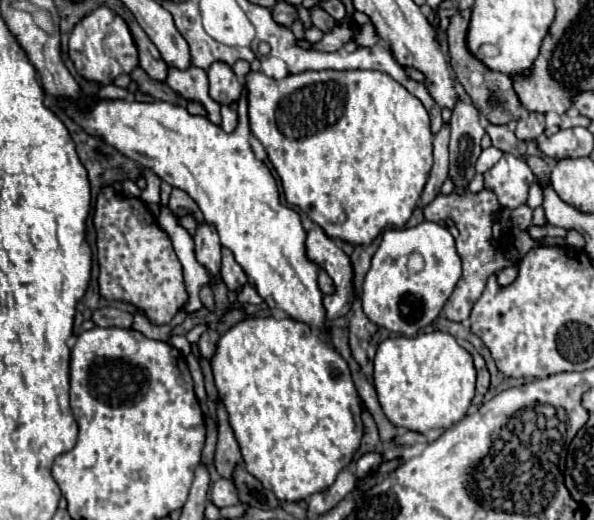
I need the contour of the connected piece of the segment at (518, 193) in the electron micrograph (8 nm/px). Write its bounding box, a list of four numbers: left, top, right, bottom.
[485,154,535,208]

